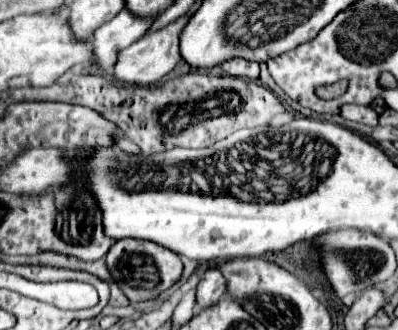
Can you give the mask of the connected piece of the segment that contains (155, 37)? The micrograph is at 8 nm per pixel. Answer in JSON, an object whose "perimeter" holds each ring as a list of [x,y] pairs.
{"perimeter":[[[177,18],[173,24],[165,26],[163,30],[145,34],[143,38],[139,38],[135,44],[131,44],[129,48],[121,50],[117,56],[117,62],[113,66],[113,78],[125,84],[135,84],[135,86],[149,86],[159,82],[165,74],[169,74],[175,64],[181,60],[179,56],[179,34],[183,30],[183,26],[187,24],[187,18]]]}

